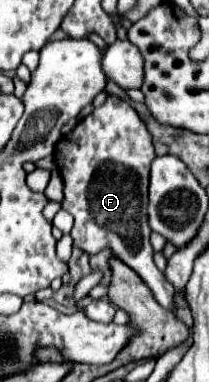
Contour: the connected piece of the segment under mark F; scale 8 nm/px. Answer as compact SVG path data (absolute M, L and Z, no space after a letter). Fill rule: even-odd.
M109 95L107 101L93 109L55 149L55 161L63 177L63 209L75 217L71 237L75 247L97 253L109 247L125 265L129 265L151 289L155 301L169 311L175 311L173 285L153 263L147 225L147 185L149 165L155 159L155 149L145 121L123 99Z

